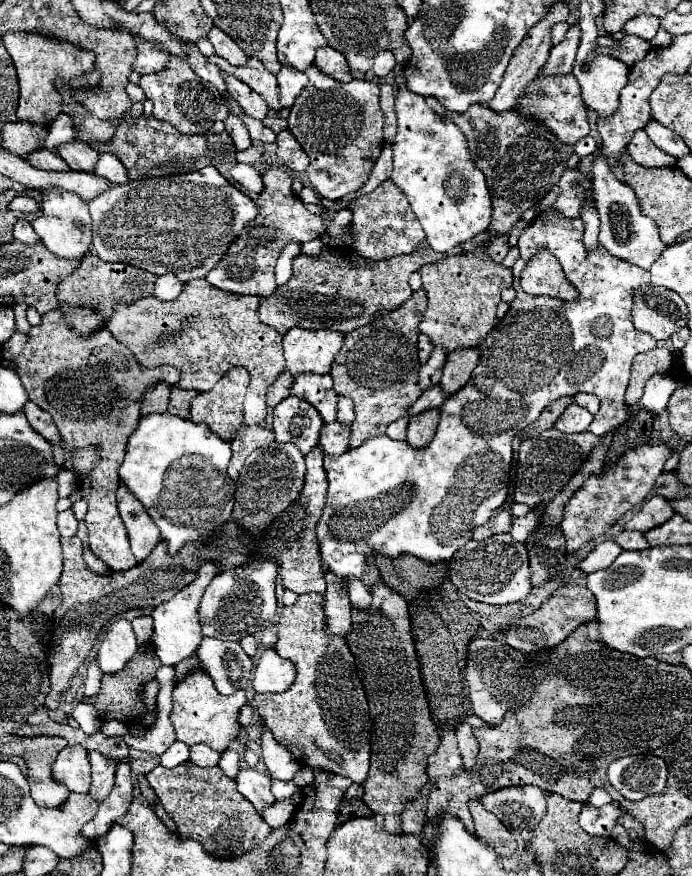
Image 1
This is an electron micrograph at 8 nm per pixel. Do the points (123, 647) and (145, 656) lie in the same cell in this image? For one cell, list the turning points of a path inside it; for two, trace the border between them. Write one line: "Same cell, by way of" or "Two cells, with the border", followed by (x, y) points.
Two cells, with the border (104, 675), (118, 674), (123, 670), (127, 662), (130, 662), (135, 652), (137, 652), (138, 645)

